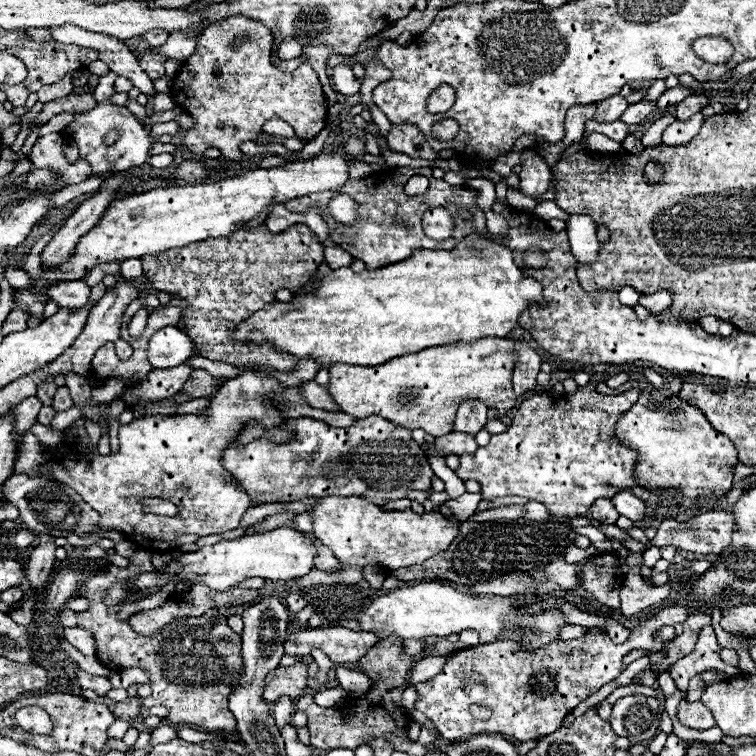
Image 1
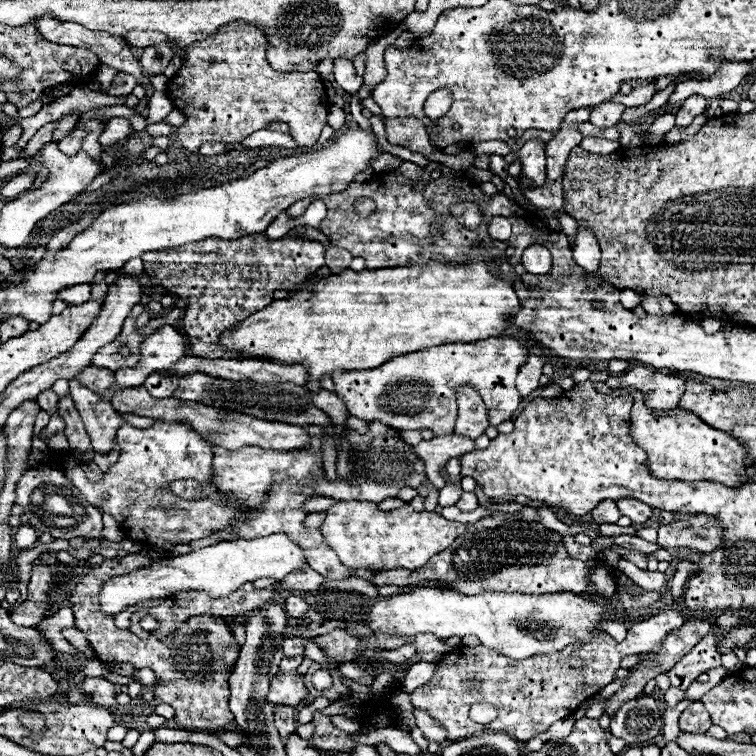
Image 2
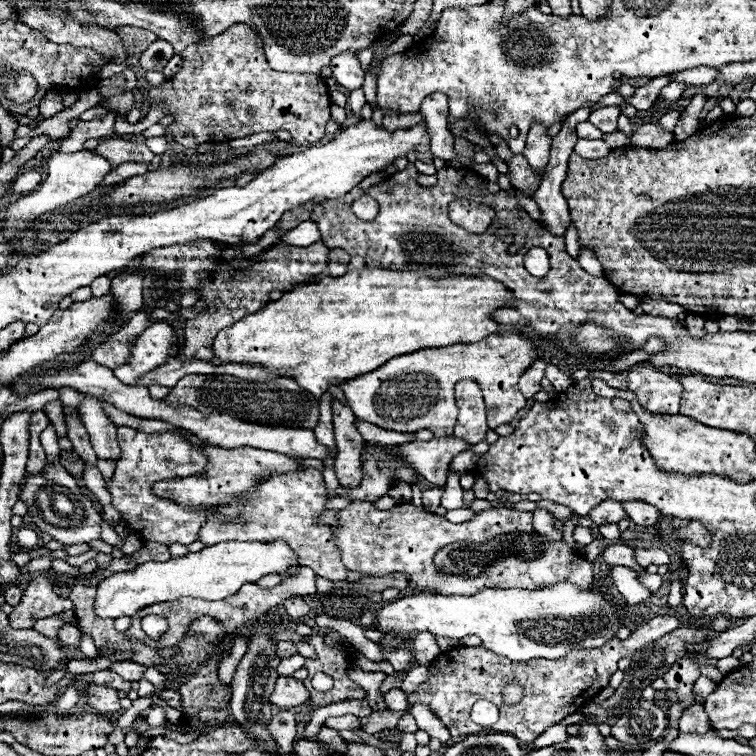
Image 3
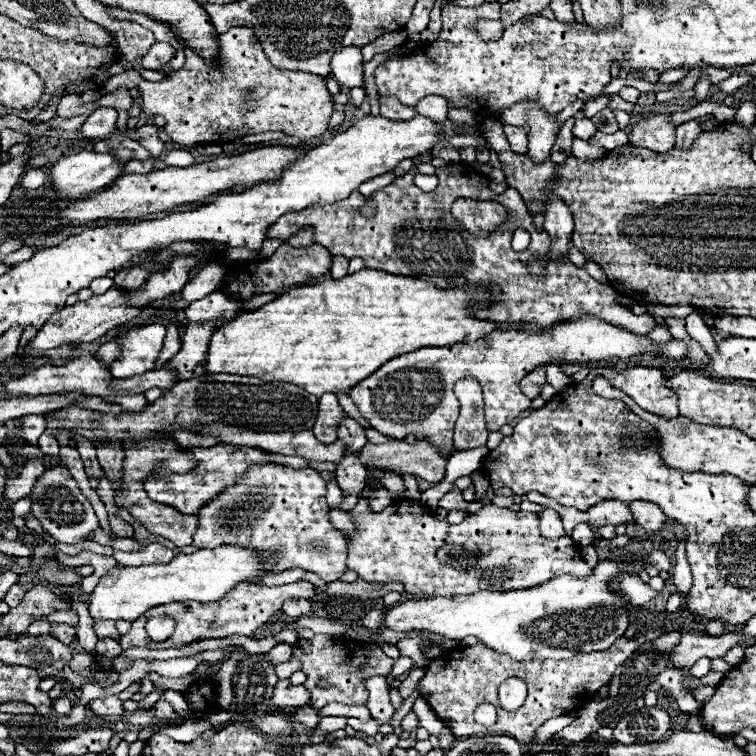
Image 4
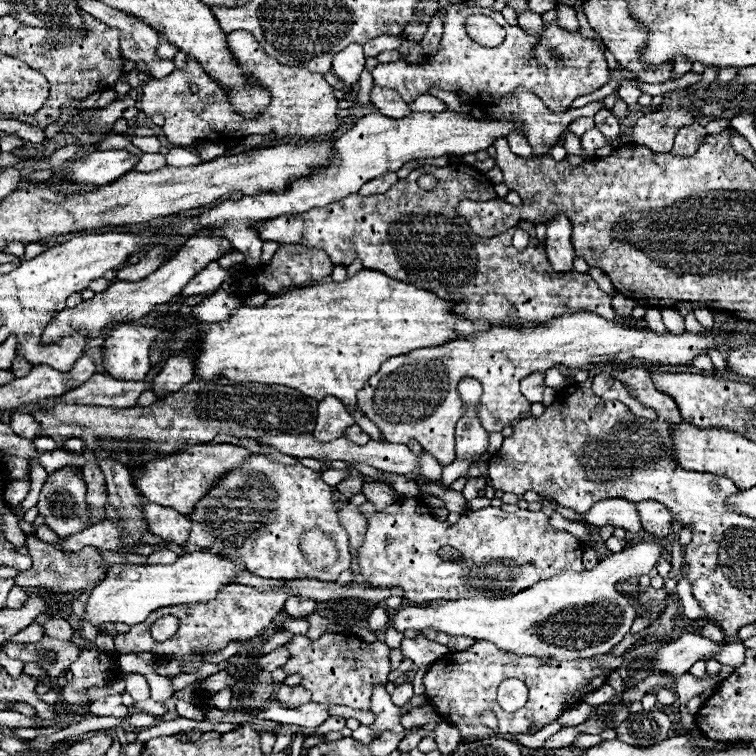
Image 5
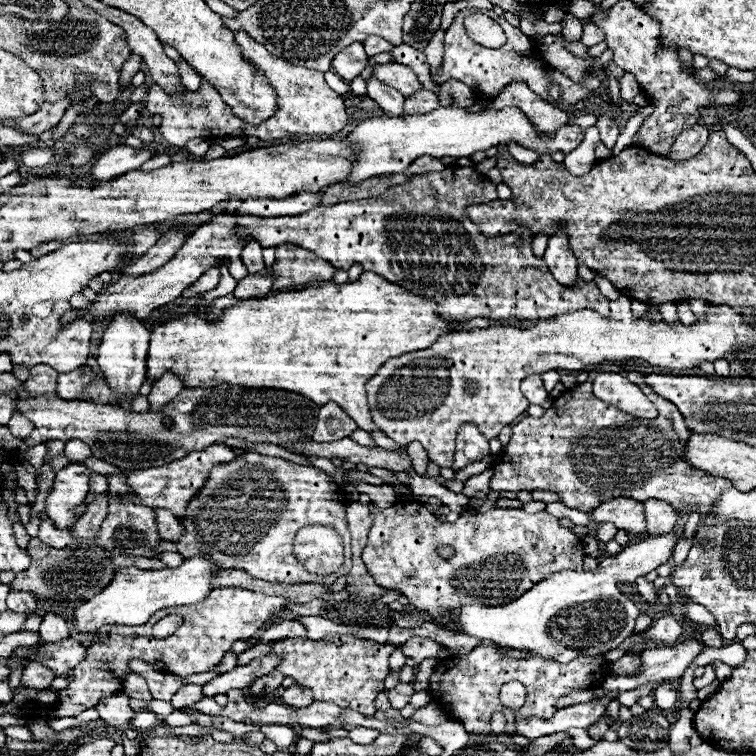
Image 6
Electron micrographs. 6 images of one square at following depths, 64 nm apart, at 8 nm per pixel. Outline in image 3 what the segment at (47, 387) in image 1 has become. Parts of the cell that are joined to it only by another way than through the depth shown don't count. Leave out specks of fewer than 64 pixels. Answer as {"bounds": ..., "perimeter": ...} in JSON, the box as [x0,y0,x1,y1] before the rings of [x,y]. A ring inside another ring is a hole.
{"bounds":[44,400,67,438],"perimeter":[[[60,400],[48,402],[44,408],[44,412],[47,414],[51,423],[54,425],[58,438],[66,437],[67,429],[64,422],[62,402]]]}

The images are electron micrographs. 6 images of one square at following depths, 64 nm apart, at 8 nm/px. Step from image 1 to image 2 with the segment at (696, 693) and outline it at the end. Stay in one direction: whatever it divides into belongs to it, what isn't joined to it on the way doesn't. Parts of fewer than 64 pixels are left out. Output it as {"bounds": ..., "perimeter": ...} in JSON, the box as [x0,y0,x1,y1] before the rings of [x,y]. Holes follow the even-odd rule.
{"bounds":[663,699,692,742],"perimeter":[[[684,699],[674,707],[668,707],[663,714],[663,733],[666,742],[675,741],[680,735],[679,716],[692,703],[690,699]]]}

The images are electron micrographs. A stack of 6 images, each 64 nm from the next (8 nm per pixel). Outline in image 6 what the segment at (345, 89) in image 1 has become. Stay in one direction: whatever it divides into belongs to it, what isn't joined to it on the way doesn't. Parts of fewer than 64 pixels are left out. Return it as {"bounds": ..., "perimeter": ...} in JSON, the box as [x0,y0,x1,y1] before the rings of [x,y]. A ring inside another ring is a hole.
{"bounds":[332,42,368,82],"perimeter":[[[360,42],[350,44],[350,46],[344,48],[340,54],[336,54],[334,60],[332,60],[334,72],[336,72],[342,80],[346,80],[346,82],[350,82],[350,80],[354,80],[356,76],[360,76],[360,72],[362,72],[366,66],[368,66],[368,56],[364,54],[364,46],[362,46]]]}

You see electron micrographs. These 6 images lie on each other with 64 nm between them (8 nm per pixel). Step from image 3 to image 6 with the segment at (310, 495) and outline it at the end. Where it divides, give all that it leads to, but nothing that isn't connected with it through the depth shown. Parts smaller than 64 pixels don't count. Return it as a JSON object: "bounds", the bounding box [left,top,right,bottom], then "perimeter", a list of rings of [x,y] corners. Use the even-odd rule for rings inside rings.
{"bounds":[176,452,352,586],"perimeter":[[[256,452],[242,454],[238,460],[232,460],[228,464],[216,464],[206,484],[198,490],[194,500],[188,502],[188,510],[180,520],[184,524],[184,534],[176,542],[178,554],[182,554],[184,558],[194,558],[194,556],[208,558],[220,570],[244,570],[252,578],[266,582],[282,582],[282,584],[314,582],[314,584],[330,586],[340,576],[346,576],[352,568],[350,530],[346,522],[346,496],[338,484],[330,482],[330,478],[324,472],[316,470],[314,466],[302,466]],[[304,524],[324,524],[340,532],[344,540],[344,566],[332,576],[312,576],[310,572],[304,572],[304,566],[298,564],[298,560],[294,558],[292,554],[294,536],[300,528],[304,528]]]}

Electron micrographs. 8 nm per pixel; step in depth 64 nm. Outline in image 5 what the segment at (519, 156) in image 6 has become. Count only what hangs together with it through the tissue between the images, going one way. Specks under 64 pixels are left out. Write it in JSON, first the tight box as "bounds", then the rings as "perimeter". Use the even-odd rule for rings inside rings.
{"bounds":[508,134,535,159],"perimeter":[[[512,134],[512,136],[508,138],[508,144],[510,148],[512,148],[512,152],[514,152],[516,156],[520,156],[520,158],[525,157],[530,159],[535,157],[526,137],[521,134]]]}

